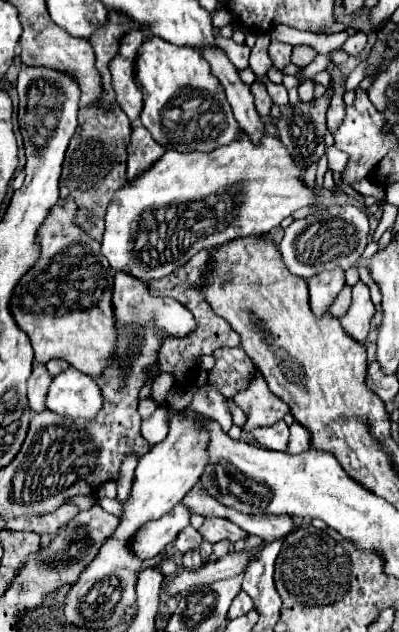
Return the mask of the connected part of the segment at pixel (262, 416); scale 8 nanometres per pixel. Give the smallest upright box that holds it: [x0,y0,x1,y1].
[233,368,289,432]

